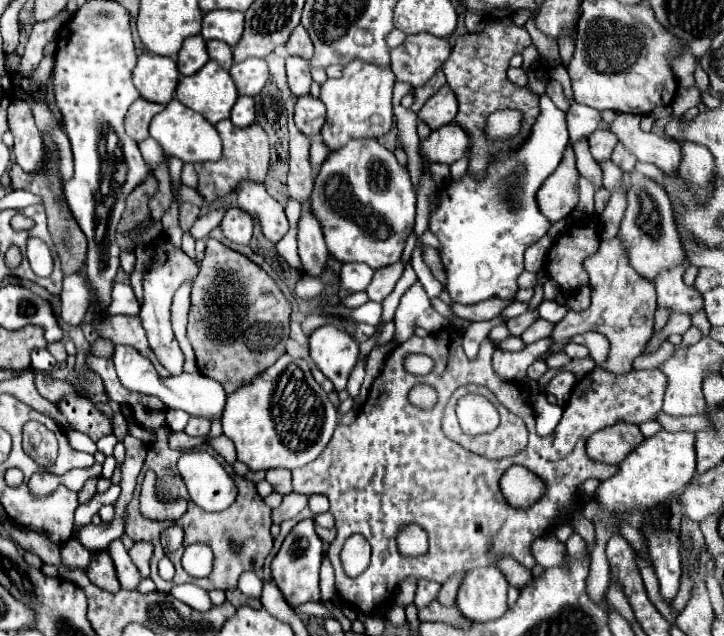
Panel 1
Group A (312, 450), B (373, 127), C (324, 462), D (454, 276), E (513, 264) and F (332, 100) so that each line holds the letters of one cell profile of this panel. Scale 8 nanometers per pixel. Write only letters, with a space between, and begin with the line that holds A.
A
B F
C
D E

